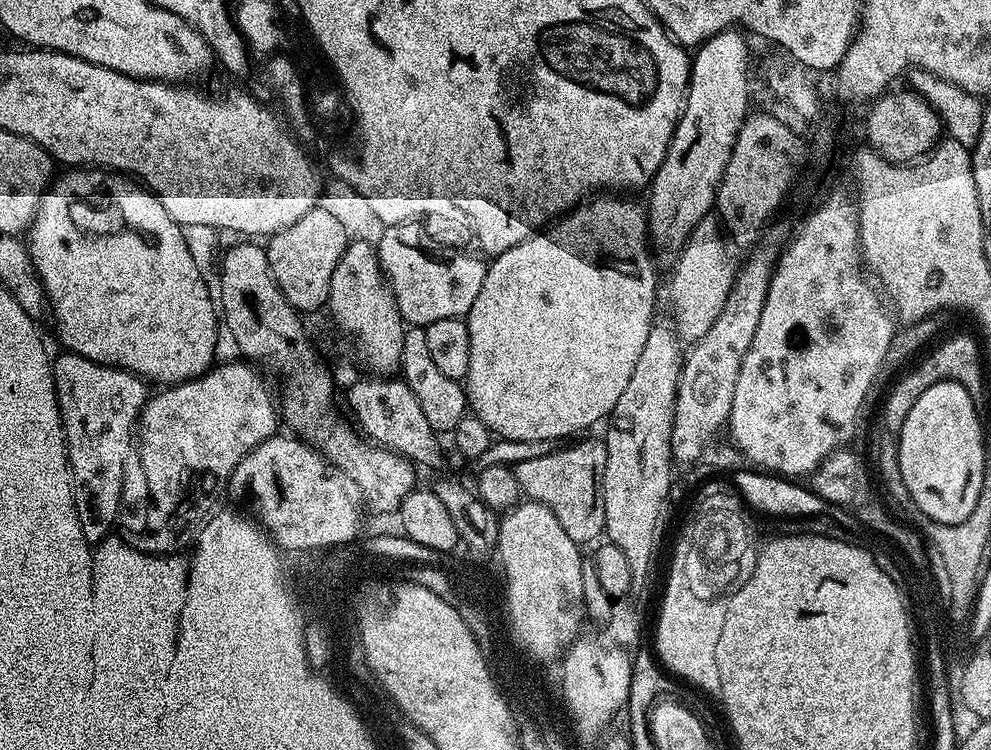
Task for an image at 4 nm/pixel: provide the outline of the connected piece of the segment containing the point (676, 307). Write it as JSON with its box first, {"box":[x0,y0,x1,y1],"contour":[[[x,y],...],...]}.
{"box":[668,218,737,342],"contour":[[[709,218],[698,222],[698,226],[684,243],[684,249],[675,257],[676,269],[672,272],[672,281],[668,284],[668,308],[670,319],[677,336],[688,342],[695,342],[714,326],[714,318],[722,310],[736,280],[737,265],[732,265],[728,257],[728,248],[720,237],[720,228]]]}

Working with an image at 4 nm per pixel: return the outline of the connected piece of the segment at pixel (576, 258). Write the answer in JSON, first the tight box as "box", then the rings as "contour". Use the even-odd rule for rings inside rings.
{"box":[466,195,656,442],"contour":[[[593,195],[577,204],[571,212],[559,217],[551,226],[534,236],[528,236],[518,246],[510,246],[510,250],[488,264],[482,290],[478,290],[478,298],[474,298],[474,306],[470,306],[466,317],[470,330],[470,366],[466,377],[466,395],[471,415],[482,418],[482,422],[497,437],[506,440],[564,442],[584,434],[579,432],[594,427],[600,419],[603,421],[611,417],[614,406],[618,406],[618,398],[622,398],[622,390],[626,390],[626,382],[630,382],[630,374],[634,374],[634,366],[638,366],[642,346],[646,346],[646,338],[654,323],[652,311],[656,308],[656,264],[652,261],[654,252],[650,247],[648,213],[641,201],[639,204],[624,196],[627,195]]]}

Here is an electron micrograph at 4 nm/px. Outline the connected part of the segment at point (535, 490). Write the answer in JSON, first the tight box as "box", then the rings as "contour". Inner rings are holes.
{"box":[514,439,608,546],"contour":[[[603,439],[583,440],[557,447],[540,458],[526,458],[526,462],[518,462],[514,466],[514,471],[521,493],[552,511],[558,522],[562,522],[562,530],[570,534],[574,543],[587,546],[592,543],[595,545],[605,535],[604,475],[608,451]]]}

